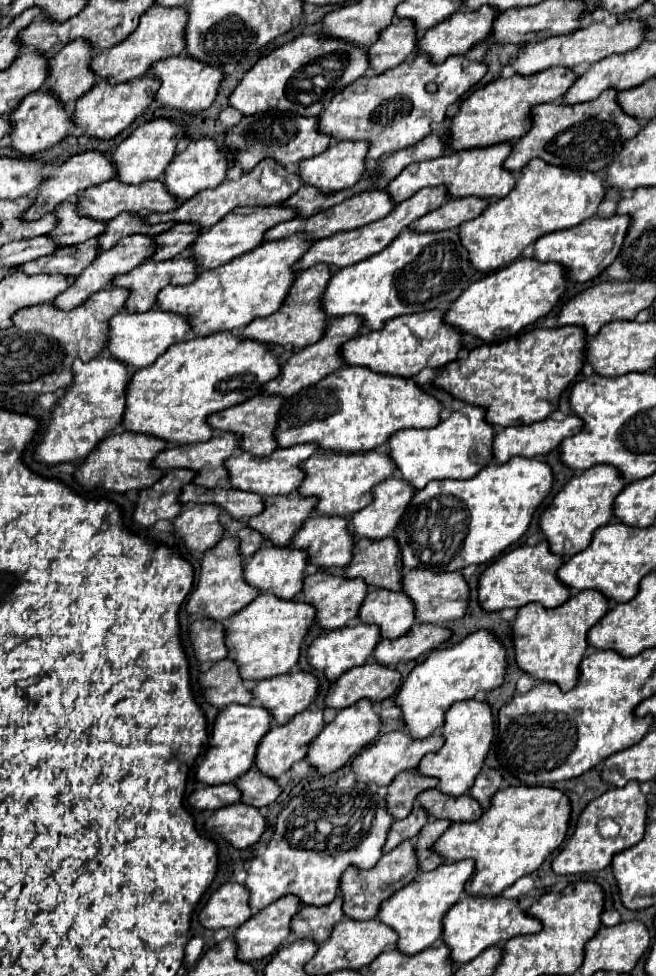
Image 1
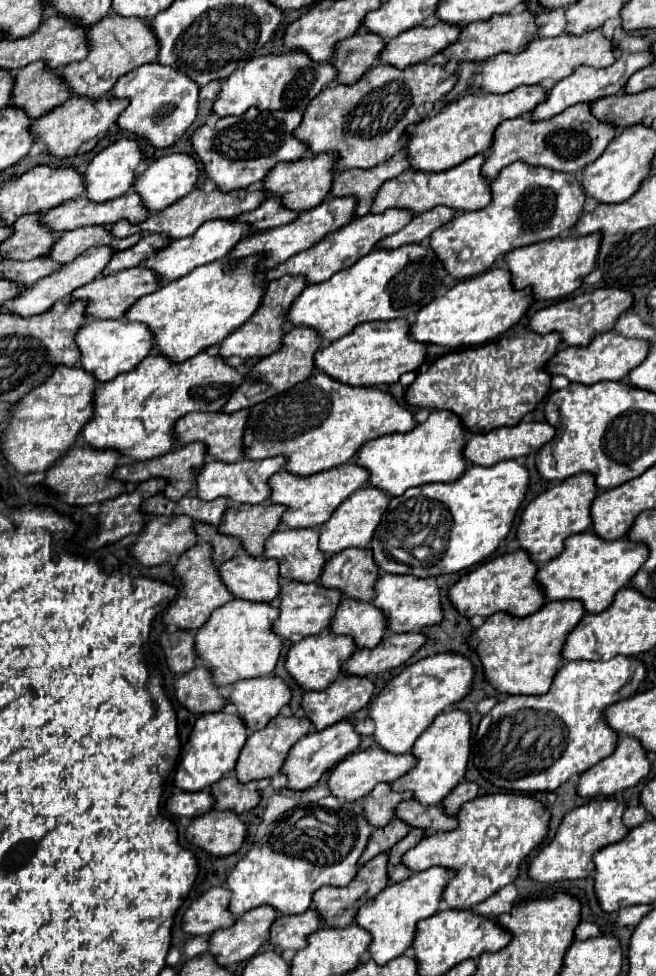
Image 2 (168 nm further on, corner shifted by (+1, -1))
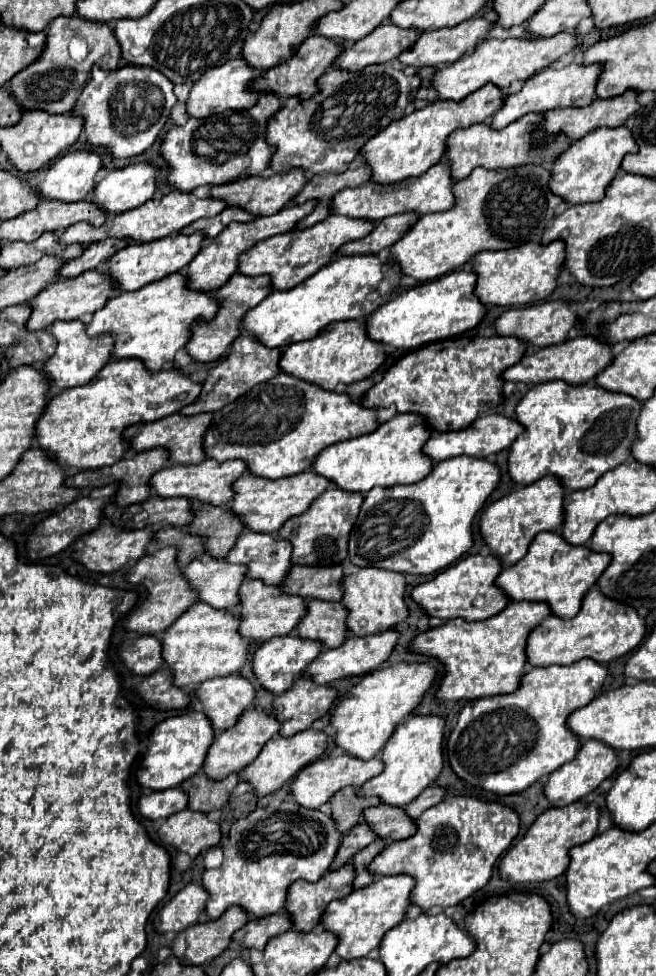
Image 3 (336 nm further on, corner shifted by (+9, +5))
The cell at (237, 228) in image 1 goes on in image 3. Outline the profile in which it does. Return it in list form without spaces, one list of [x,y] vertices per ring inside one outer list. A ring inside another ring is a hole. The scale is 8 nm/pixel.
[[[196,231],[190,235],[182,235],[182,233],[178,233],[174,237],[168,235],[168,237],[156,239],[156,241],[150,241],[150,243],[130,243],[128,247],[120,249],[118,255],[114,255],[110,261],[106,261],[104,267],[100,267],[100,269],[108,271],[114,277],[118,287],[122,287],[126,291],[134,291],[134,289],[140,289],[142,285],[148,285],[174,271],[184,269],[190,263],[190,259],[194,259],[194,255],[198,255],[198,251],[204,245],[204,239],[206,239],[206,235],[202,231]]]

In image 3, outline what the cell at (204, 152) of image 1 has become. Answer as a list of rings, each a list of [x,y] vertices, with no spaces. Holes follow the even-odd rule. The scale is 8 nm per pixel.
[[[132,163],[124,169],[112,171],[102,179],[94,193],[92,201],[104,207],[108,213],[124,213],[132,207],[140,207],[150,201],[156,193],[160,167],[154,163]]]

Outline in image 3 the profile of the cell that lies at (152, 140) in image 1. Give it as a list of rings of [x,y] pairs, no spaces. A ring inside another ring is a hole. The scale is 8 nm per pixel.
[[[70,151],[54,161],[46,171],[44,181],[36,187],[44,199],[84,201],[96,187],[96,173],[104,167],[94,151]]]

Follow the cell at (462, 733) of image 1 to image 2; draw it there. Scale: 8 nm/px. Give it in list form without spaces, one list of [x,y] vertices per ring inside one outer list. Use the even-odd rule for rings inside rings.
[[[458,709],[444,711],[434,717],[432,725],[418,737],[412,747],[416,765],[392,783],[392,791],[412,791],[422,805],[440,805],[442,799],[464,779],[470,755],[470,719]]]

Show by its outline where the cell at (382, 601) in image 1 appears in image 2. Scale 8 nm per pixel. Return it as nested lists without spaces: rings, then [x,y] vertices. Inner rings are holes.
[[[348,597],[340,601],[328,629],[334,635],[352,637],[358,649],[374,649],[378,639],[386,633],[386,629],[382,629],[382,613],[378,613],[374,605],[350,601]]]

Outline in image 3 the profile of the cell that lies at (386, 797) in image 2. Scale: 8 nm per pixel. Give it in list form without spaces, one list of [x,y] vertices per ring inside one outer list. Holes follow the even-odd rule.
[[[344,787],[342,791],[338,791],[332,799],[332,815],[338,823],[338,829],[342,833],[348,833],[354,825],[358,825],[362,821],[362,811],[366,807],[378,805],[380,799],[374,797],[362,797],[358,795],[358,789],[354,787]]]

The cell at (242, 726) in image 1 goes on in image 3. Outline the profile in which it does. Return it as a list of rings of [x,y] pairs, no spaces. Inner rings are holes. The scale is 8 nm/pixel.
[[[200,711],[168,717],[166,721],[156,725],[150,741],[144,745],[144,753],[136,769],[138,783],[156,791],[180,787],[180,783],[184,783],[186,779],[190,779],[190,775],[196,775],[202,769],[214,737],[216,733],[214,727],[210,727],[210,719],[206,719],[206,715]]]

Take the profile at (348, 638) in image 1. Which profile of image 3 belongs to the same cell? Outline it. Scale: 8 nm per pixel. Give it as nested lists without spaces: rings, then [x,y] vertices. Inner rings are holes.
[[[296,633],[292,635],[284,635],[284,637],[274,637],[270,641],[266,641],[256,653],[254,653],[254,661],[252,661],[252,669],[258,677],[258,681],[272,693],[284,693],[288,691],[296,679],[302,677],[304,669],[322,653],[322,643],[314,643],[310,639],[302,639]]]

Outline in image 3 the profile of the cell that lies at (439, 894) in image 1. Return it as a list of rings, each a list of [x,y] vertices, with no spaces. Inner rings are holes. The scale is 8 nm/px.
[[[390,875],[390,877],[378,877],[368,887],[352,891],[346,899],[332,901],[322,915],[322,923],[328,931],[336,933],[340,939],[336,953],[342,959],[360,959],[366,957],[372,949],[376,949],[378,943],[382,943],[386,931],[404,921],[406,911],[410,907],[412,889],[414,889],[414,877]]]

